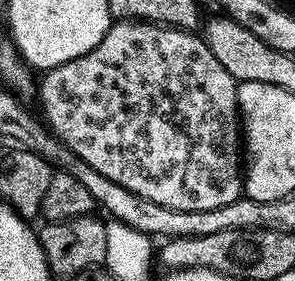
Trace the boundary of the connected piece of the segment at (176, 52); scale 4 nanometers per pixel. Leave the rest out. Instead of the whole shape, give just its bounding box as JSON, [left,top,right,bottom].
[39,20,243,210]

